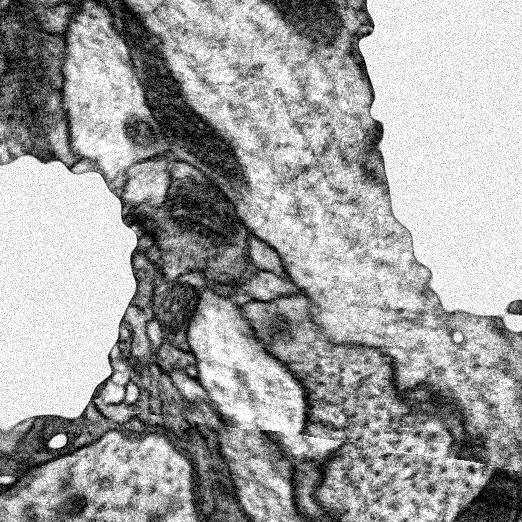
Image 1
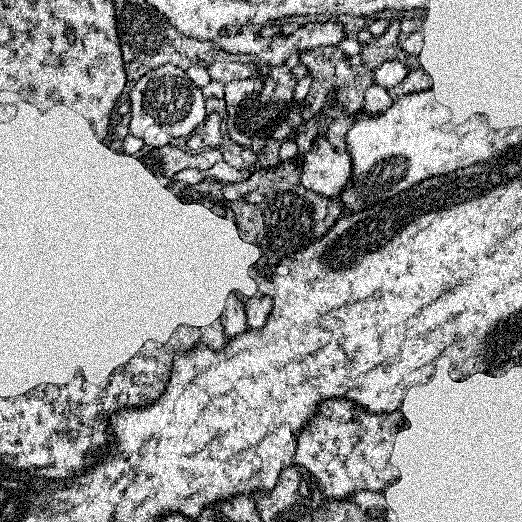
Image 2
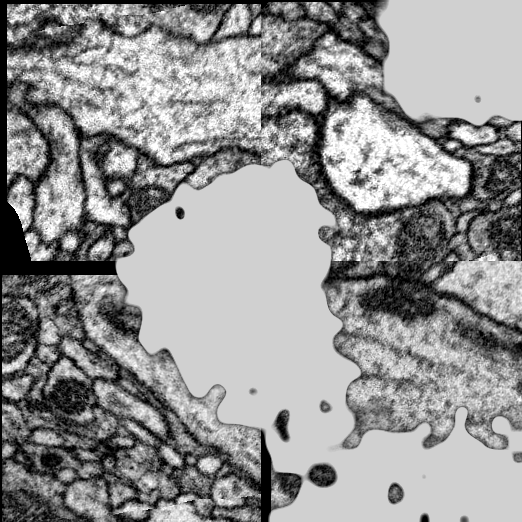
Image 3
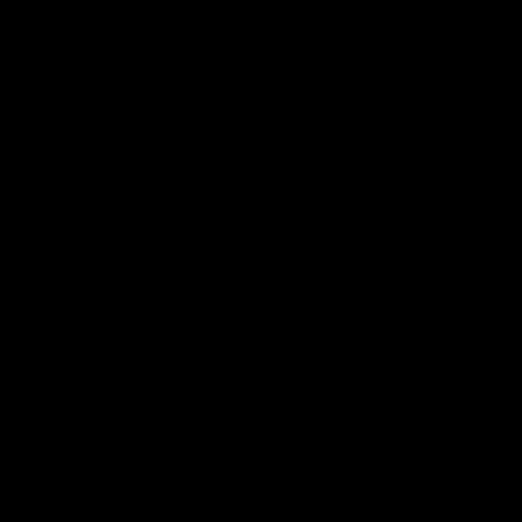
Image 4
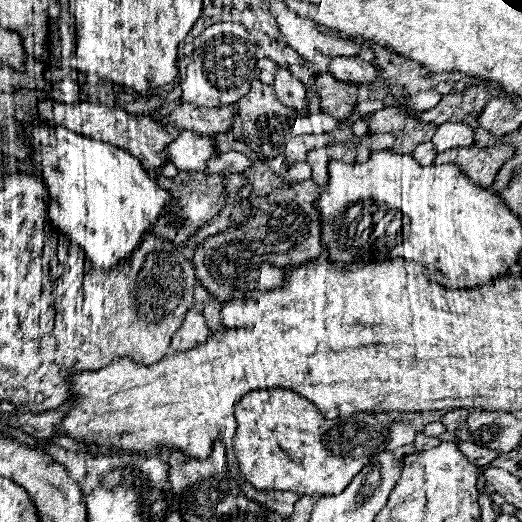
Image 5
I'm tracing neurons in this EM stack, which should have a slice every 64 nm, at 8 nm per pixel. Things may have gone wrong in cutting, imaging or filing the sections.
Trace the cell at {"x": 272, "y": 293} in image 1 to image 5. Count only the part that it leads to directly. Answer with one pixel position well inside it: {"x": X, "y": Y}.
{"x": 194, "y": 328}

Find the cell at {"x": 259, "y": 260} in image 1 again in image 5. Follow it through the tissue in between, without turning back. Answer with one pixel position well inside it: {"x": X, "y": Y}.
{"x": 242, "y": 313}

